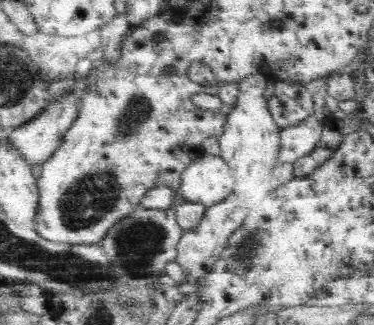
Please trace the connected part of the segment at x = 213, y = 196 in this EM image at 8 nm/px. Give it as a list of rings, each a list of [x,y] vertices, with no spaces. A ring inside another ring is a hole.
[[[203,153],[182,173],[178,193],[182,201],[212,207],[222,202],[237,187],[236,178],[220,155]]]

